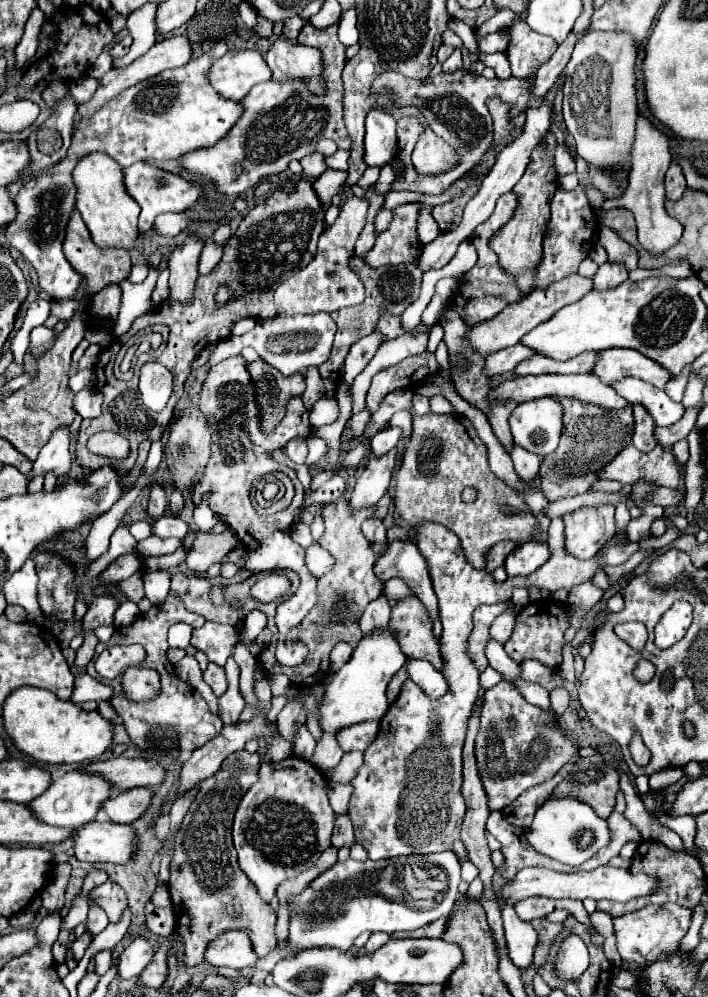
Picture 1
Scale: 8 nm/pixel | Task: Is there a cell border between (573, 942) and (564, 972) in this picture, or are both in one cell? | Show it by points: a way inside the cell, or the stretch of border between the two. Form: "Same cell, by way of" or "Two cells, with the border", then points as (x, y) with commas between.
Same cell, by way of (571, 957)

